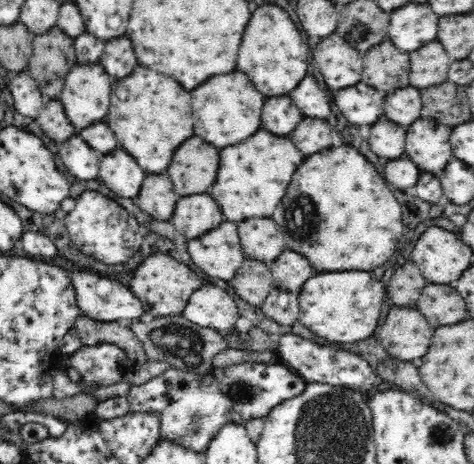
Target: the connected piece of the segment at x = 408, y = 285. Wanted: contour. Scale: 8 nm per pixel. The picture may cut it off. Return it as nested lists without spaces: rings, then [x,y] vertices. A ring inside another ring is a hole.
[[[409,261],[401,269],[395,271],[395,275],[387,287],[387,295],[389,295],[391,303],[411,307],[419,299],[419,293],[423,287],[425,287],[425,279],[421,277],[419,267]]]

